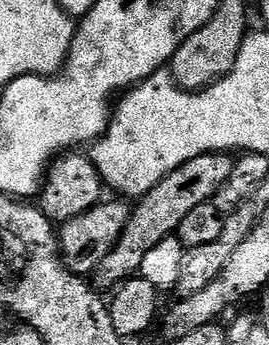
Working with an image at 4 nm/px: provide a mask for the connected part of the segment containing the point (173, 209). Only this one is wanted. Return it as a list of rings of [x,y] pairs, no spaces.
[[[212,152],[203,154],[199,158],[191,158],[191,162],[183,162],[179,170],[171,170],[167,178],[163,178],[146,196],[140,197],[132,205],[129,221],[119,242],[115,242],[111,254],[107,254],[103,262],[99,262],[95,273],[95,280],[98,280],[96,283],[102,289],[113,290],[124,284],[126,280],[136,277],[143,266],[143,258],[147,258],[148,252],[154,246],[159,246],[163,238],[174,235],[179,222],[183,222],[183,217],[190,210],[195,210],[195,206],[203,206],[212,201],[219,186],[223,186],[223,182],[231,178],[234,163],[232,155]]]

